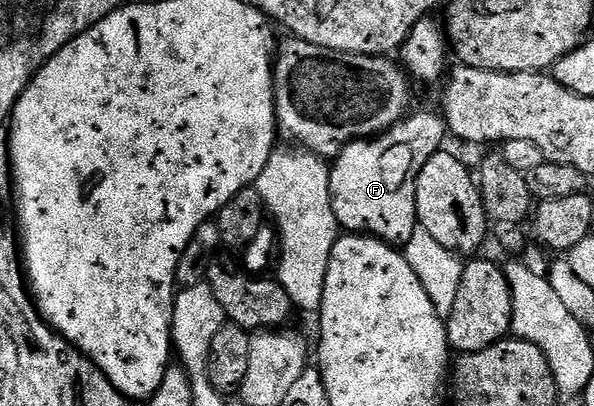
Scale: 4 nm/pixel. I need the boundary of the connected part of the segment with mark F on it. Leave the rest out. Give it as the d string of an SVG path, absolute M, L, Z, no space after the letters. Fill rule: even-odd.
M420 110L409 113L401 122L391 126L389 130L375 138L357 140L344 147L341 154L337 154L331 163L328 175L330 176L330 196L337 223L345 231L353 234L367 234L380 238L389 244L405 244L411 234L418 227L416 220L416 185L418 176L430 160L445 145L446 123L439 113L432 110Z

